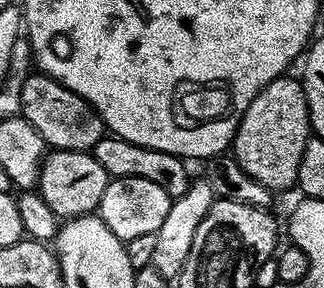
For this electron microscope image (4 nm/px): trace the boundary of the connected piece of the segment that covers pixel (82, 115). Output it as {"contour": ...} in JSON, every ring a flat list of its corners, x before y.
{"contour":[[35,73,20,87,23,118,38,132,49,148,57,151,87,151,105,138,106,128,96,110,78,93,66,89,49,75]]}

